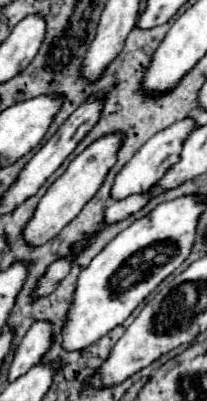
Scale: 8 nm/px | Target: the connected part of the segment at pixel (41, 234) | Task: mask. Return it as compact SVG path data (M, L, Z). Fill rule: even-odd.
M109 133L107 137L101 137L95 143L91 143L81 155L77 155L71 161L67 171L47 189L47 193L39 201L39 207L37 207L33 219L25 227L25 241L27 243L41 245L41 243L53 239L73 217L79 215L83 205L87 205L87 201L99 191L99 187L103 185L107 173L115 165L119 145L123 145L123 133Z

